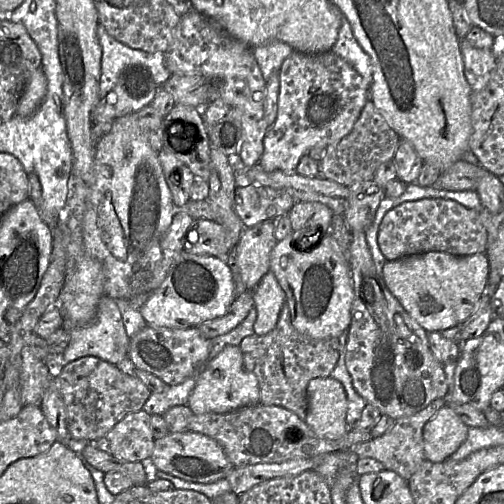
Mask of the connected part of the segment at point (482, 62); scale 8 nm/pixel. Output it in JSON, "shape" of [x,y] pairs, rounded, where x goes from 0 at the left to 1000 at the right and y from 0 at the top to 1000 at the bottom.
{"shape":[[[923,75],[915,77],[915,101],[923,153],[937,183],[954,179],[980,143],[984,105],[976,97],[942,95]]]}

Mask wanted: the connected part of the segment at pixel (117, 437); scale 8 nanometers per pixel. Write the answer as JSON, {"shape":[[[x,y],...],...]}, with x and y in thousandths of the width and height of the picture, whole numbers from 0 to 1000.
{"shape":[[[284,812],[256,819],[208,865],[179,879],[250,915],[296,917],[306,891],[298,829]]]}

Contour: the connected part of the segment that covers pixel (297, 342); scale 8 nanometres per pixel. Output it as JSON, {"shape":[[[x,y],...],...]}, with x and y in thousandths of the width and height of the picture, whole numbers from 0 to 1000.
{"shape":[[[569,599],[558,611],[546,651],[528,665],[500,665],[476,681],[486,730],[506,742],[516,800],[556,806],[605,835],[611,812],[609,766],[623,750],[653,748],[673,712],[673,671],[623,673],[593,661],[577,641]]]}

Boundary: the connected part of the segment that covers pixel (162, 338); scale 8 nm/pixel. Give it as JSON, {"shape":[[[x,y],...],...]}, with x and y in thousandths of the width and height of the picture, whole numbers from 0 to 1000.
{"shape":[[[290,645],[258,671],[254,706],[270,732],[296,738],[333,764],[367,756],[401,722],[411,722],[419,675],[401,665],[393,649],[317,651]]]}

